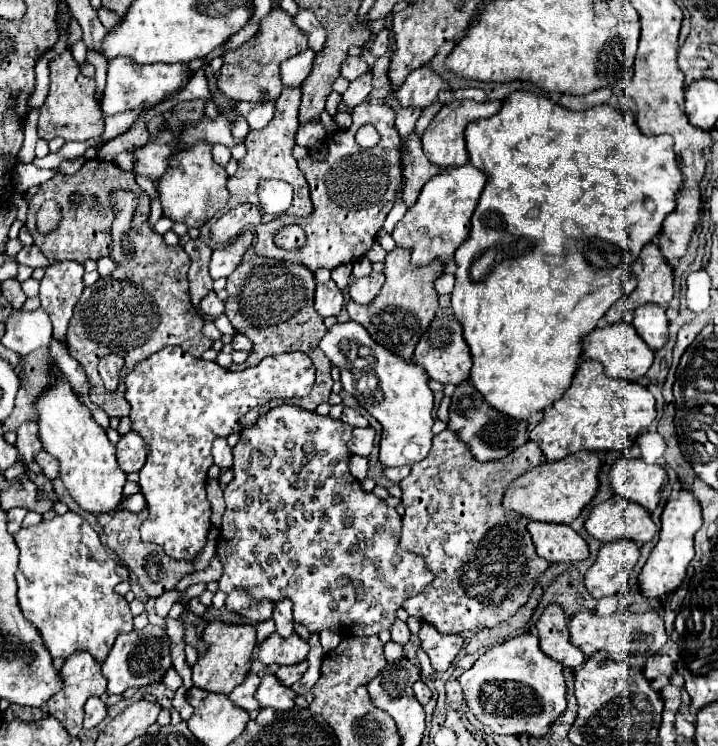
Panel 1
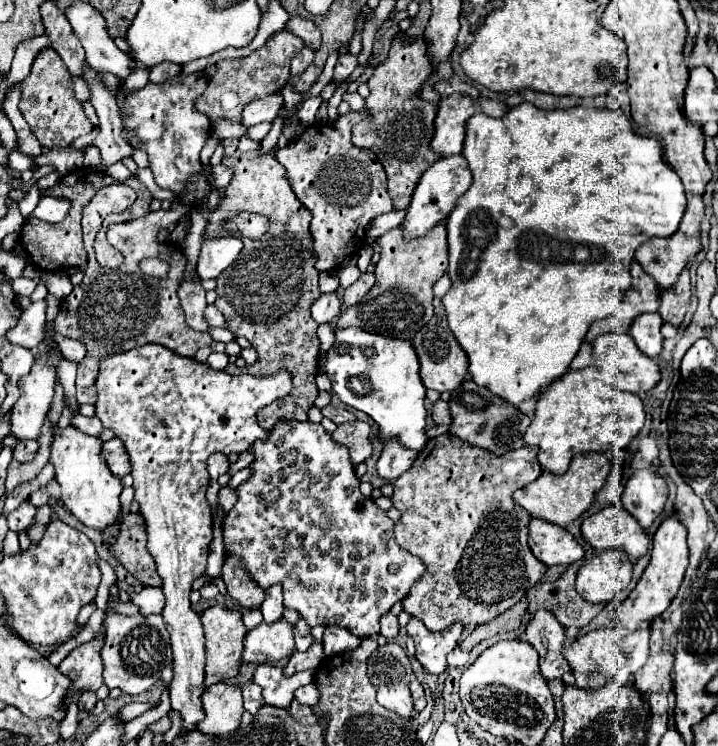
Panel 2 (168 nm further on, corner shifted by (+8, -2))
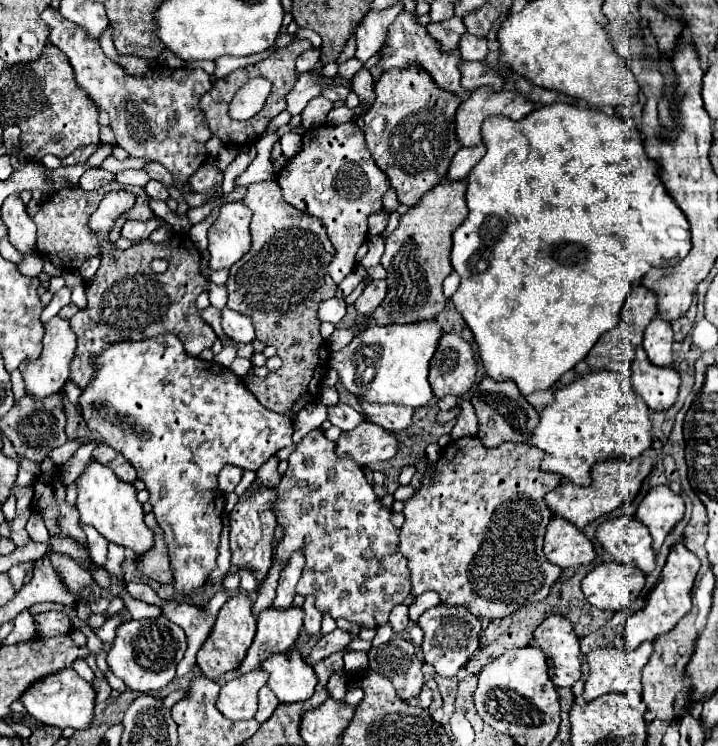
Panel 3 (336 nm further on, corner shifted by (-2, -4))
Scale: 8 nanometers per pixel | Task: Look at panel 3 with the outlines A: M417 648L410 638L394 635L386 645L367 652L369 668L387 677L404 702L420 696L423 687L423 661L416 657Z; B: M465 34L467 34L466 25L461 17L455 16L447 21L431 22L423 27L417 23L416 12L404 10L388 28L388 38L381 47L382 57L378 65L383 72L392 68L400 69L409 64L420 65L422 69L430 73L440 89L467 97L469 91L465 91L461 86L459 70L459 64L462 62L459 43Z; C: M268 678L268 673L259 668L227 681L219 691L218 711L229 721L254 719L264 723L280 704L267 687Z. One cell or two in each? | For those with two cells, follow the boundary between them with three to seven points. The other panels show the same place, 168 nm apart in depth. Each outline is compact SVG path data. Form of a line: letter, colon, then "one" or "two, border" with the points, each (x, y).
A: one
B: two, border (425, 27), (425, 30), (446, 53), (454, 49), (458, 50)
C: two, border (266, 685), (260, 689), (257, 696), (253, 718)

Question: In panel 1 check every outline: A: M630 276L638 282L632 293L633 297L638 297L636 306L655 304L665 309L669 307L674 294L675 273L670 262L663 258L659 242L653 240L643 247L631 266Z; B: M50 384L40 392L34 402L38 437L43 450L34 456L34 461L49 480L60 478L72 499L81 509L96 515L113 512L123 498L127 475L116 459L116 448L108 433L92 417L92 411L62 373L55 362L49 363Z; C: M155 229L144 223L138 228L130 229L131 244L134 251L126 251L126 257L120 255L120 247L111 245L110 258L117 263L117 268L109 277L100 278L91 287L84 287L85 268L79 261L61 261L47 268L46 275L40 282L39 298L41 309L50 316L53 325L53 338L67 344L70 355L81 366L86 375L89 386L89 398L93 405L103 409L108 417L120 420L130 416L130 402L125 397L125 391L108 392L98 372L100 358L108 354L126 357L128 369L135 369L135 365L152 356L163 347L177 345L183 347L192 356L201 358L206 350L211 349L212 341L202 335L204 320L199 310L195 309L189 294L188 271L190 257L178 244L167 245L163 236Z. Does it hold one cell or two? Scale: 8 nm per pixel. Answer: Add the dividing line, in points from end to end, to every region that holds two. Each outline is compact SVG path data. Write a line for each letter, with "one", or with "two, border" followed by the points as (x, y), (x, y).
A: one
B: two, border (42, 450), (45, 450), (57, 461), (59, 477)
C: two, border (85, 287), (73, 307), (72, 314), (66, 325), (65, 341)

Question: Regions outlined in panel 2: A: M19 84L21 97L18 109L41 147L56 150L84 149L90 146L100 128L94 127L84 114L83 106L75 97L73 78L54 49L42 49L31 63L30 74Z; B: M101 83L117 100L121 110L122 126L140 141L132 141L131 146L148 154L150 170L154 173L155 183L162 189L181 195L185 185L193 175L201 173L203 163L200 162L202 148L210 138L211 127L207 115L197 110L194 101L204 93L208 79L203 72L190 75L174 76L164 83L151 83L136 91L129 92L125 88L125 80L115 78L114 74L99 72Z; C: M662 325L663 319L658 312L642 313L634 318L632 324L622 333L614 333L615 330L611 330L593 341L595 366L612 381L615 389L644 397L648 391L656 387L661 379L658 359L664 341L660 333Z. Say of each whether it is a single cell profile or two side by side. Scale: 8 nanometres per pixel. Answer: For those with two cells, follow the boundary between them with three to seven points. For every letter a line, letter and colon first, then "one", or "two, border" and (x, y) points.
A: two, border (95, 127), (89, 132), (78, 136), (68, 147)
B: one
C: two, border (625, 331), (644, 354), (657, 360)

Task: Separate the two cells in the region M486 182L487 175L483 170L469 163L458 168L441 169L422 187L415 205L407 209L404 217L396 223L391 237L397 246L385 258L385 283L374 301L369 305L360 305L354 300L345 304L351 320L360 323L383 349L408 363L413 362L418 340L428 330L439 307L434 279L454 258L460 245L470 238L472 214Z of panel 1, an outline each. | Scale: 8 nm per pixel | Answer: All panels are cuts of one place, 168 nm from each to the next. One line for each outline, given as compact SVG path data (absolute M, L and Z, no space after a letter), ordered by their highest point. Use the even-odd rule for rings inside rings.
M466 163L458 168L441 169L438 175L422 187L415 205L407 209L391 234L397 247L410 252L410 262L415 268L435 263L444 267L454 258L460 245L470 238L472 214L478 206L486 182L487 175L483 170Z
M397 246L388 252L385 259L385 283L374 301L369 305L360 305L350 300L345 304L346 311L350 319L360 323L378 345L410 363L413 362L418 340L437 313L439 293L434 290L434 279L443 272L443 266L435 263L415 268L410 262L410 252Z

